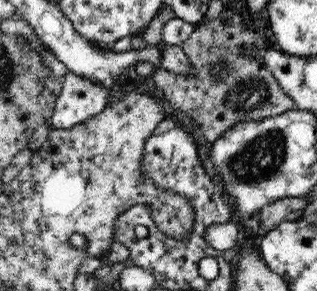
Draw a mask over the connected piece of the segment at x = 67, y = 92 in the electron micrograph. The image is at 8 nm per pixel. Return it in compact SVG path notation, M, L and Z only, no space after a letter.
M67 72L62 78L61 93L55 101L51 118L53 128L69 129L77 123L83 123L97 113L101 113L107 106L110 91L88 80Z

